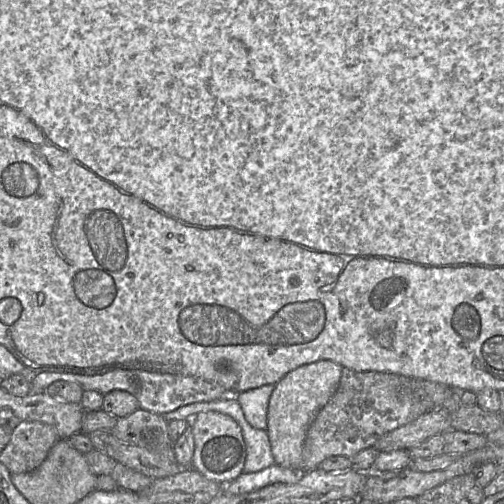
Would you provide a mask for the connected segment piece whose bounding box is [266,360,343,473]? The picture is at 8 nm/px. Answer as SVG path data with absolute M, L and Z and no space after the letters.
M319 360L288 372L274 387L267 411L267 428L275 464L302 473L303 447L316 416L335 394L343 366L332 360Z

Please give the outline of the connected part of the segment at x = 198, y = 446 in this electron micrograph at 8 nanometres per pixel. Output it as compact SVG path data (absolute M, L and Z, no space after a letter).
M212 410L196 414L191 425L195 439L192 468L223 486L237 479L244 471L247 455L239 424L231 416Z

